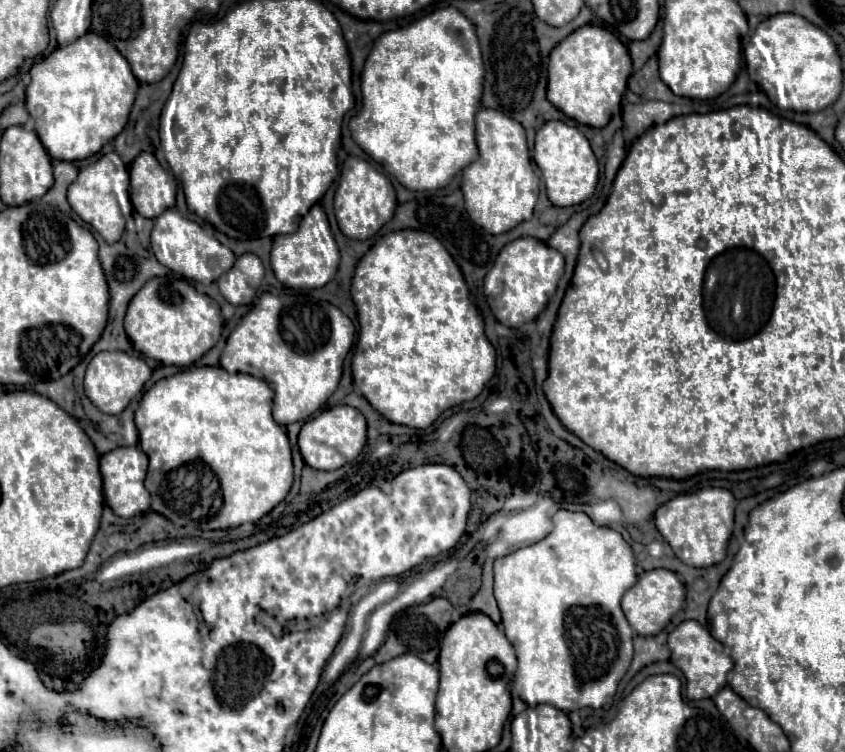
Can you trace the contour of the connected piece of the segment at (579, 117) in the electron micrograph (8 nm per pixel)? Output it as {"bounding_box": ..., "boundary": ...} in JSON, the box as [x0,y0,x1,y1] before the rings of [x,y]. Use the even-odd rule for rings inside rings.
{"bounding_box":[547,24,631,128],"boundary":[[[585,24],[553,48],[549,56],[547,98],[579,124],[603,128],[609,124],[611,116],[619,112],[619,102],[627,90],[627,78],[631,72],[631,56],[623,42],[603,26]],[[611,96],[619,96],[619,102]]]}

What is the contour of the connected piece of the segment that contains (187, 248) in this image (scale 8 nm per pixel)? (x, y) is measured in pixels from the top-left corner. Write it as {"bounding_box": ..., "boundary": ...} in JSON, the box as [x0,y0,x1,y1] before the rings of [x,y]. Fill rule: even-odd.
{"bounding_box":[151,210,235,286],"boundary":[[[165,210],[165,214],[155,218],[155,226],[151,232],[151,246],[157,260],[163,266],[181,274],[187,280],[195,280],[205,286],[215,282],[235,262],[235,254],[227,246],[223,246],[213,236],[205,234],[205,230],[197,222],[181,216],[177,210]]]}

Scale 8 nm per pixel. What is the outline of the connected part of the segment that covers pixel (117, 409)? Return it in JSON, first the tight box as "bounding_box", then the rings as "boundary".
{"bounding_box":[85,352,151,414],"boundary":[[[99,352],[87,366],[85,372],[85,394],[105,414],[121,414],[131,398],[135,398],[145,382],[151,378],[151,368],[145,360],[129,356],[125,352]]]}

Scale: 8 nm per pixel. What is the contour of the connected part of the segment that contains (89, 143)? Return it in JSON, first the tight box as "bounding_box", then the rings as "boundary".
{"bounding_box":[27,32,139,162],"boundary":[[[87,32],[69,46],[59,46],[43,60],[35,62],[29,70],[31,84],[27,86],[27,110],[35,118],[35,130],[51,158],[73,162],[97,154],[107,142],[111,142],[127,124],[139,82],[133,76],[129,62],[119,50],[105,42],[99,34]]]}

